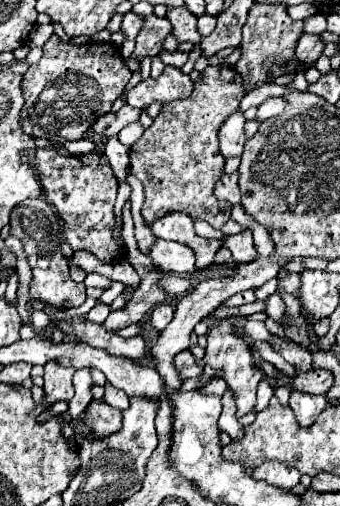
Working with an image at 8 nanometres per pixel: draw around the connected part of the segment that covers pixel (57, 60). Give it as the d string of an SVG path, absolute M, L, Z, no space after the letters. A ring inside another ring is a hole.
M53 33L43 45L41 61L31 65L21 81L25 97L25 105L21 109L23 131L31 137L43 139L83 139L91 131L93 121L111 111L113 101L123 93L131 75L133 73L125 67L119 49L113 43L71 45L61 43Z

